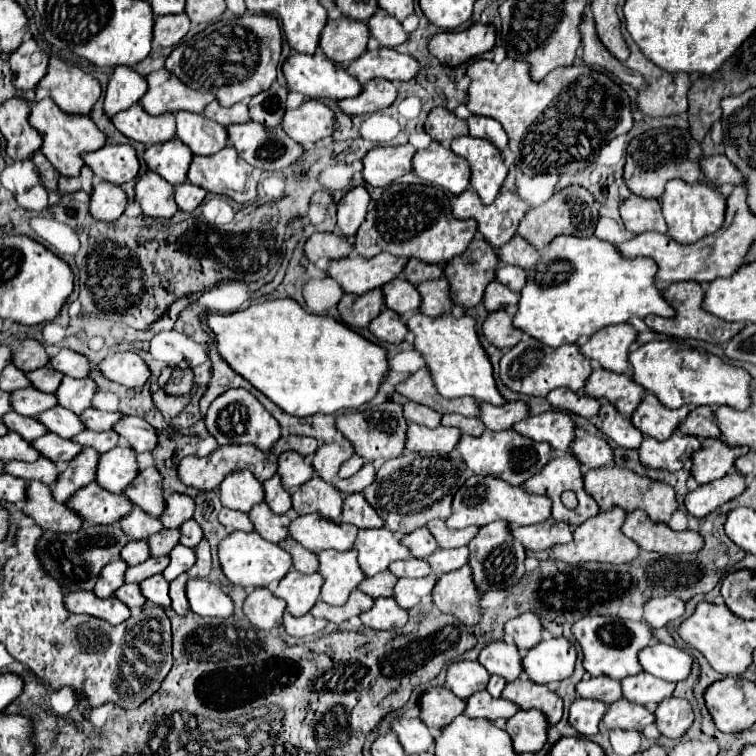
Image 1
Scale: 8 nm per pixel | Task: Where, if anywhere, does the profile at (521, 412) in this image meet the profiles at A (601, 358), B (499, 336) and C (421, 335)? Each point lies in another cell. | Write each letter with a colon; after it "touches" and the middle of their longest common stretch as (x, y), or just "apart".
A: apart
B: apart
C: touches (491, 403)

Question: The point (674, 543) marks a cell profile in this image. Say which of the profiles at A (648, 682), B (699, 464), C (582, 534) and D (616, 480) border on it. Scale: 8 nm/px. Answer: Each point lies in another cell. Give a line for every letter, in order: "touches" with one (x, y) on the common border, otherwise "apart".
A: apart
B: apart
C: touches (628, 536)
D: touches (647, 516)

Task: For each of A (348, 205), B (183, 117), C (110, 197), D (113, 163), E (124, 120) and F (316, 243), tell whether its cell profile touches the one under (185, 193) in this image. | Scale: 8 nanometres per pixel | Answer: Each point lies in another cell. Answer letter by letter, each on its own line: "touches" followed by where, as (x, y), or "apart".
A: apart
B: apart
C: apart
D: apart
E: apart
F: apart

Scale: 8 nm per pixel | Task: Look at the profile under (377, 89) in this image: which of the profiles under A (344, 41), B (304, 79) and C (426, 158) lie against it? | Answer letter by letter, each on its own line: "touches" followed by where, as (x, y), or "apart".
A: apart
B: touches (353, 96)
C: apart

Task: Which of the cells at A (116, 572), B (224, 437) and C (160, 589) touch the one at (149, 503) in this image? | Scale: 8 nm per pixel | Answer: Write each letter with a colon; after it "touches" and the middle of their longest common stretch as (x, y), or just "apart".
A: apart
B: apart
C: apart

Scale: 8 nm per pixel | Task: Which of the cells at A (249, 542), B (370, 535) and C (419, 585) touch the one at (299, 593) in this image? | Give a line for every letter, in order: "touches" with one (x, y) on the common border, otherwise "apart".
A: touches (285, 574)
B: apart
C: apart

